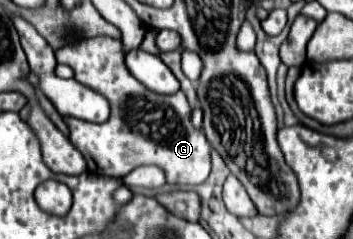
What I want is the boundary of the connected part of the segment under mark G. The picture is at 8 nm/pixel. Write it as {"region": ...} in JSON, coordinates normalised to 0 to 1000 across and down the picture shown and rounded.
{"region":[[[309,151],[246,159],[156,218],[167,268],[190,268],[212,301],[212,335],[258,377],[292,393],[314,435],[314,485],[297,519],[235,510],[218,494],[184,494],[195,527],[195,586],[241,653],[252,711],[263,678],[275,711],[314,745],[354,745],[377,703],[433,686],[467,711],[479,770],[558,778],[581,762],[598,720],[598,611],[581,586],[575,536],[541,519],[541,444],[524,393],[507,377],[490,402],[456,402],[422,385],[360,293],[343,209],[343,176]]]}

